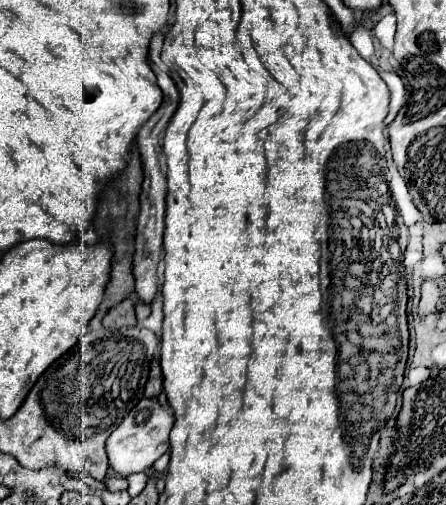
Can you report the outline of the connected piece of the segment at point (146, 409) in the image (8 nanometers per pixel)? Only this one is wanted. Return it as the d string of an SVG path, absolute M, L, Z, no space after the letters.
M142 398L136 404L134 412L128 412L122 424L106 440L106 452L108 452L110 466L122 476L148 470L164 452L168 452L170 448L168 434L172 426L174 426L174 414L170 412L168 404L160 404L158 398Z

